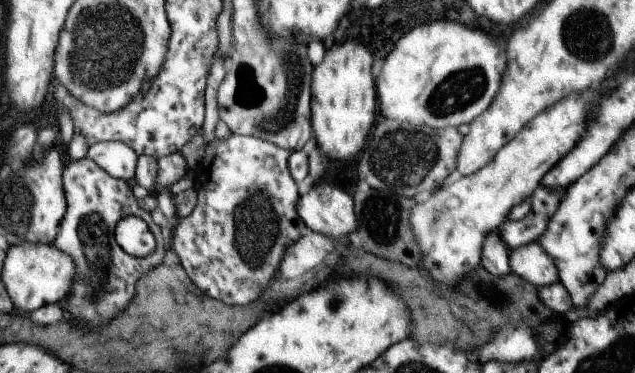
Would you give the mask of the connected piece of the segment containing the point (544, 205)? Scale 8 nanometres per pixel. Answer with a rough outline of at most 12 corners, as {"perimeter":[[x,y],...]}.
{"perimeter":[[537,186],[523,220],[497,231],[511,250],[537,240],[555,212],[557,190]]}

